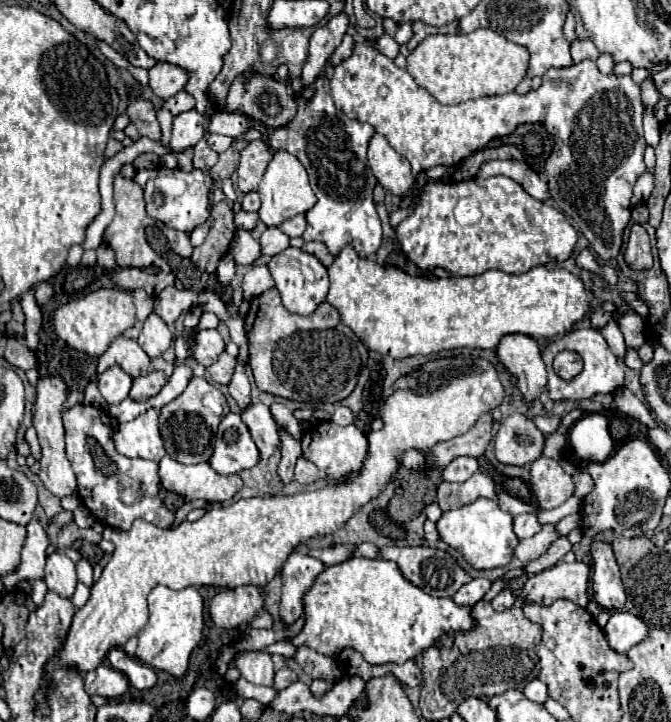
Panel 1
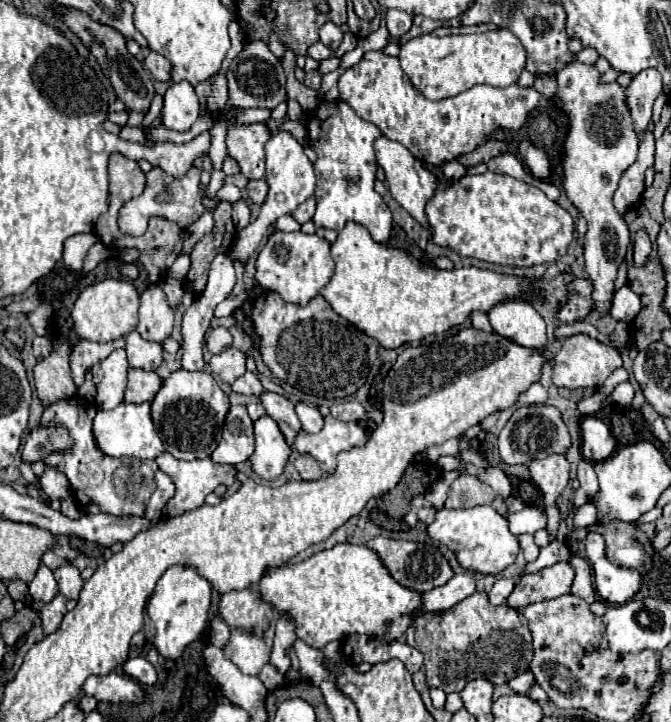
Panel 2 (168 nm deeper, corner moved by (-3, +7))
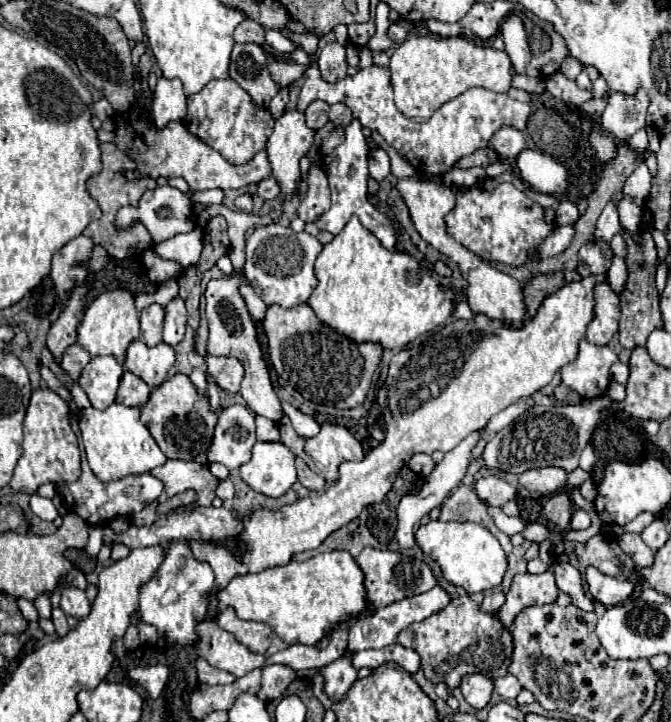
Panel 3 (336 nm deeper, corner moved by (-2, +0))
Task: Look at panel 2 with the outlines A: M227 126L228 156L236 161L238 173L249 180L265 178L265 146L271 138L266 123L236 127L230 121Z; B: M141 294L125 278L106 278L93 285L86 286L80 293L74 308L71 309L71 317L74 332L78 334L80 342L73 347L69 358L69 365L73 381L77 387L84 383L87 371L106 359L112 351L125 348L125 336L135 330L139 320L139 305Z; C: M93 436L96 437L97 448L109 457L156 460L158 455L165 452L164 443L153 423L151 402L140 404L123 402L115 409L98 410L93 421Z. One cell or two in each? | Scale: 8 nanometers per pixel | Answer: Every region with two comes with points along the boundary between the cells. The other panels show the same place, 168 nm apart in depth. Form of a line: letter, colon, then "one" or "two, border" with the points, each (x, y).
A: one
B: two, border (124, 337), (120, 336), (105, 342), (81, 340)
C: one

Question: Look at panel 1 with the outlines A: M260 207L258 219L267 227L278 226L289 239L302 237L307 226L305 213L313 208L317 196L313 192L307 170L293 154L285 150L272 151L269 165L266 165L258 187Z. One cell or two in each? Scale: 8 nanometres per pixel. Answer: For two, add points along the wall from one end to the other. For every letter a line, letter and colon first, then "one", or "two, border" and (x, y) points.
A: two, border (304, 213), (297, 213), (285, 219), (278, 226)

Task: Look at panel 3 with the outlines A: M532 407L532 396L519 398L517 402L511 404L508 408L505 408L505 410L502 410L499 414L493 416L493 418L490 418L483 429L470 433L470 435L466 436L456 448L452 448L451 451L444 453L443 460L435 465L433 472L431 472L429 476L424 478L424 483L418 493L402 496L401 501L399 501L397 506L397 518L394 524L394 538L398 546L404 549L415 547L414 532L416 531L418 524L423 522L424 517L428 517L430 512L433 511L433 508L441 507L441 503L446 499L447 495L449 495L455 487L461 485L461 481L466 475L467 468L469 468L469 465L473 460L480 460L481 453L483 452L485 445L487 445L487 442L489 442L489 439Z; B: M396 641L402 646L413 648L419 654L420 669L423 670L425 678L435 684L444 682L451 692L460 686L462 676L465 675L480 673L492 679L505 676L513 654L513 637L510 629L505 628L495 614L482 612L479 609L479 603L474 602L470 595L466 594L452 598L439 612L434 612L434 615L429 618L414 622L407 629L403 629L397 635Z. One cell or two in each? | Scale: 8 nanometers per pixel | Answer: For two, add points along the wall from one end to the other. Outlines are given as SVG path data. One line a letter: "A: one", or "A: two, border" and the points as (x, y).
A: two, border (482, 429), (481, 437), (472, 449), (474, 459)
B: one

